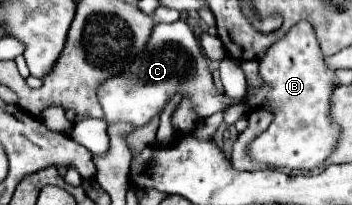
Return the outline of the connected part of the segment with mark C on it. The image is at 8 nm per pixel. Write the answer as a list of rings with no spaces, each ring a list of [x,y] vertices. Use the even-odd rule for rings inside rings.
[[[175,21],[175,23],[159,23],[153,27],[153,33],[147,41],[147,49],[127,65],[127,73],[119,73],[115,77],[107,77],[107,81],[99,83],[97,97],[99,103],[105,111],[105,119],[109,123],[129,123],[135,129],[145,127],[161,109],[169,103],[173,95],[189,97],[193,111],[201,119],[211,117],[213,113],[225,111],[231,105],[237,103],[247,103],[247,97],[251,89],[263,87],[263,79],[259,77],[259,63],[255,60],[246,60],[241,62],[247,80],[247,93],[241,101],[229,99],[225,93],[219,93],[211,69],[207,65],[207,57],[201,49],[199,39],[195,37],[193,29],[185,21]]]

